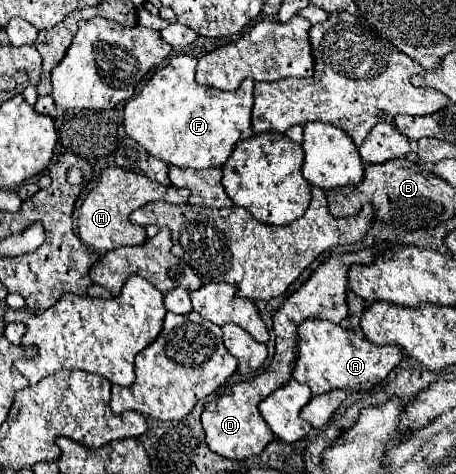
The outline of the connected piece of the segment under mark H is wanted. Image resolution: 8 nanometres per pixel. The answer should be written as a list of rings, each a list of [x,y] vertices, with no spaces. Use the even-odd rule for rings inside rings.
[[[107,167],[99,175],[99,183],[87,193],[87,197],[81,203],[79,217],[77,217],[77,231],[81,241],[87,247],[93,247],[95,253],[107,253],[117,247],[133,247],[141,245],[147,237],[145,231],[137,225],[129,223],[129,215],[143,207],[149,201],[171,201],[171,203],[185,203],[189,197],[189,189],[177,189],[177,187],[163,187],[145,175],[125,171],[121,167]]]

